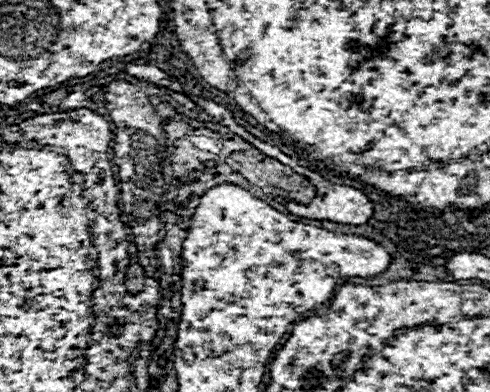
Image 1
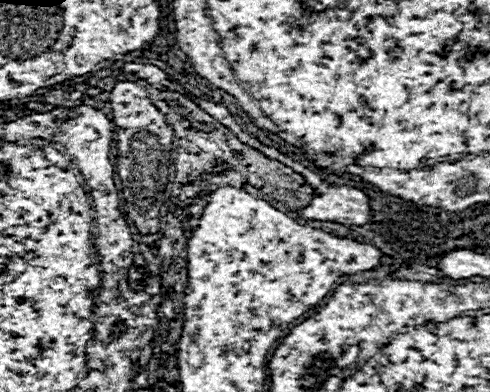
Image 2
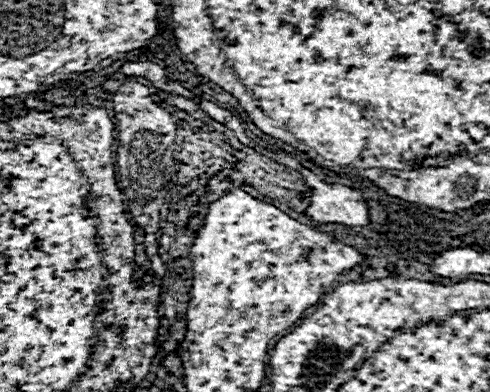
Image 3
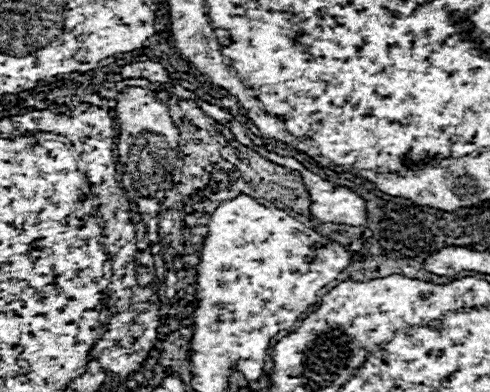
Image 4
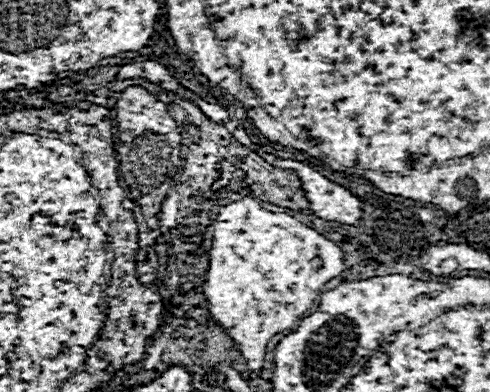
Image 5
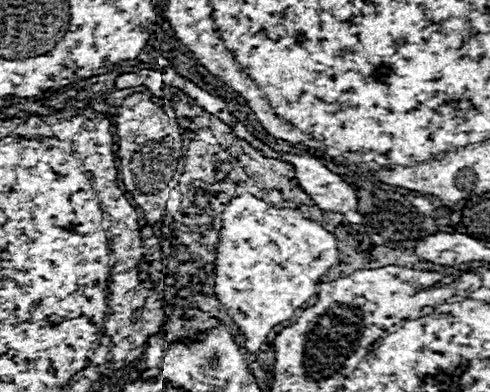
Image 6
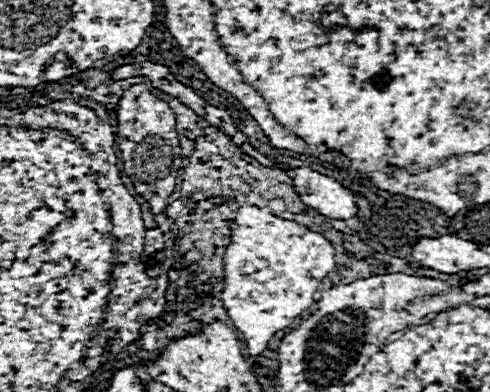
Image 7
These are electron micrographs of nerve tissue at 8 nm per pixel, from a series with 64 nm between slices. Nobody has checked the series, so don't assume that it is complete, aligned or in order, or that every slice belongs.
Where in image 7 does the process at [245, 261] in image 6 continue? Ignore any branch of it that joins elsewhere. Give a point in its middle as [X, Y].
[273, 267]

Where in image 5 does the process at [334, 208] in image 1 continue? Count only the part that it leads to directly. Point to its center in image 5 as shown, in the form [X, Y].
[331, 201]

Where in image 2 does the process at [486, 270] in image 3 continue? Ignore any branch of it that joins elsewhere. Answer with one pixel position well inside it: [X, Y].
[458, 264]

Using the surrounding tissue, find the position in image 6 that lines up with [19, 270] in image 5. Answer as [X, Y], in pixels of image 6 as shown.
[19, 278]

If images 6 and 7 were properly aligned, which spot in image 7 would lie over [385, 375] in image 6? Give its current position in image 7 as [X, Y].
[385, 383]

